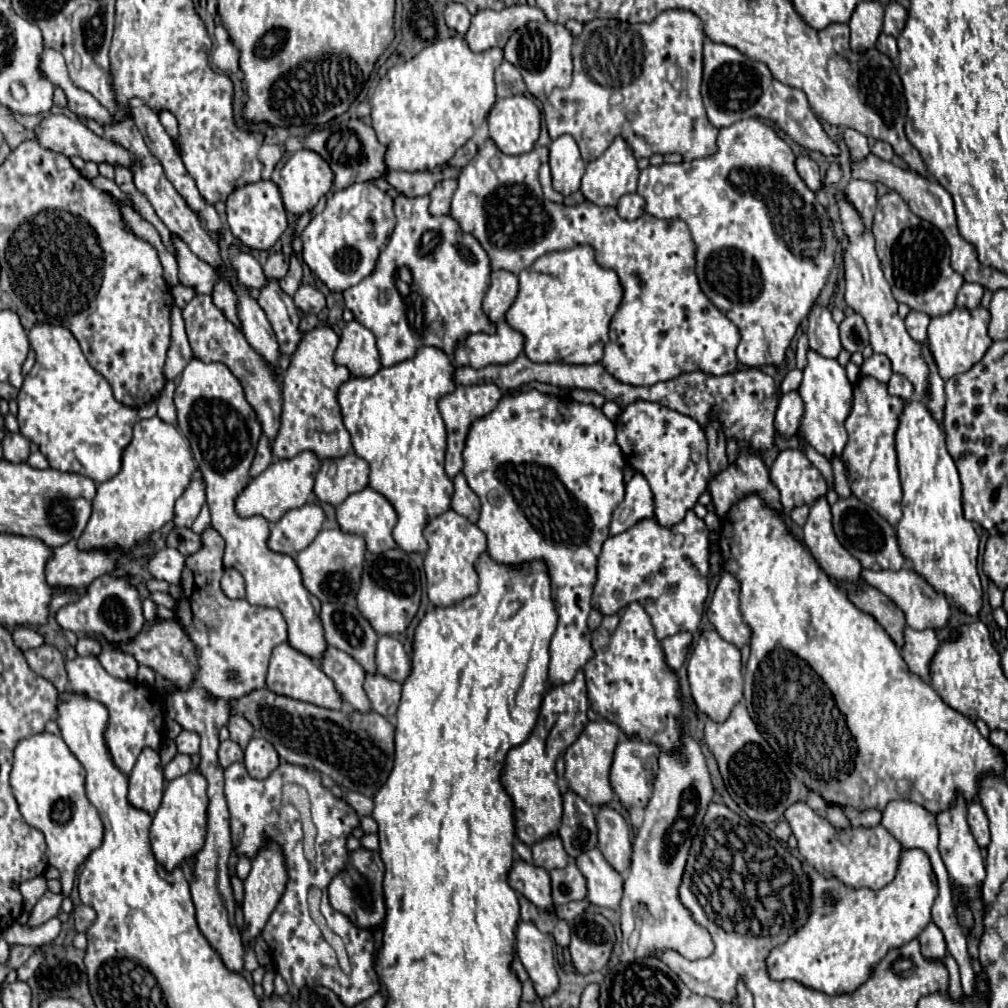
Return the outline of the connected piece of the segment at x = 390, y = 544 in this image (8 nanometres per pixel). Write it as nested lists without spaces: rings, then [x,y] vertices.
[[[365,487],[363,491],[349,495],[337,507],[337,523],[339,523],[339,529],[343,533],[355,533],[355,535],[363,537],[365,545],[367,545],[367,551],[371,551],[371,553],[383,553],[383,551],[395,547],[391,531],[397,523],[397,513],[395,513],[393,505],[383,495],[373,491],[371,487]]]

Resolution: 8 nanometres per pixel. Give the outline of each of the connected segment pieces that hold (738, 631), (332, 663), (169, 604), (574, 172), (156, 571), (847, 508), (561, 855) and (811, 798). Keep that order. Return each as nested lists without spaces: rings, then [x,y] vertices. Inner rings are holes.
[[[723,573],[709,609],[707,609],[707,617],[711,621],[711,625],[715,627],[715,631],[729,643],[733,643],[735,647],[743,647],[749,645],[749,637],[751,637],[751,627],[743,621],[741,611],[739,611],[739,583],[733,575]]]
[[[329,647],[321,659],[321,667],[323,667],[323,673],[335,683],[335,689],[343,701],[347,701],[359,713],[371,711],[369,697],[363,689],[365,671],[357,661],[353,661],[353,657],[349,657],[347,653],[341,653],[335,647]]]
[[[163,591],[149,593],[149,599],[153,599],[157,605],[165,605],[167,609],[173,609],[175,607],[175,599],[169,593],[163,593]]]
[[[563,135],[549,145],[549,167],[555,191],[559,191],[563,197],[579,191],[579,183],[587,165],[581,159],[577,141],[573,141],[573,137]]]
[[[165,547],[147,559],[147,569],[155,579],[163,579],[169,585],[179,585],[183,563],[185,563],[185,555],[177,553],[177,549]]]
[[[851,495],[849,499],[839,499],[831,507],[831,513],[833,513],[833,531],[839,539],[839,543],[853,557],[857,557],[865,569],[873,569],[873,571],[893,569],[893,571],[899,571],[903,567],[905,557],[899,549],[897,533],[877,511],[873,511],[869,505],[865,505],[863,501],[859,501],[857,497]]]
[[[559,835],[547,837],[545,841],[539,841],[537,845],[533,845],[531,849],[533,849],[533,865],[543,867],[547,871],[553,871],[557,867],[565,867],[569,863],[569,857],[561,845]]]
[[[809,792],[807,797],[807,804],[822,817],[826,816],[827,803],[823,798],[814,792]]]

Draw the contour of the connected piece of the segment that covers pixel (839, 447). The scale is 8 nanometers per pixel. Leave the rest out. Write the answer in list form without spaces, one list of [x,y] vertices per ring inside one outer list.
[[[809,351],[799,395],[805,401],[805,415],[799,427],[801,435],[807,439],[807,443],[813,449],[817,449],[827,459],[833,459],[833,457],[841,459],[847,447],[845,419],[849,417],[851,407],[853,407],[853,385],[847,379],[845,367],[841,367],[837,359],[827,359],[819,353]]]

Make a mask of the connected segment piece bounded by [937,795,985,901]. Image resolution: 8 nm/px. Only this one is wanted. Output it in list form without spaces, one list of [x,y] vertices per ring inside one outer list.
[[[957,795],[955,801],[947,809],[937,813],[937,825],[939,825],[939,851],[941,851],[943,863],[949,871],[949,879],[955,885],[961,885],[961,889],[967,893],[969,901],[979,897],[977,885],[985,879],[985,865],[981,859],[979,845],[975,843],[975,839],[969,831],[969,825],[967,825],[967,801],[963,795]]]

